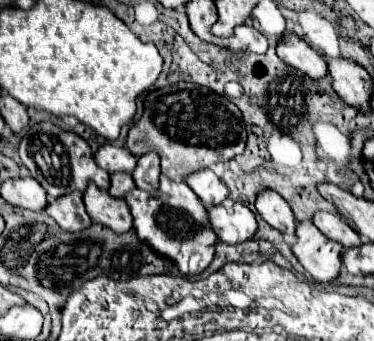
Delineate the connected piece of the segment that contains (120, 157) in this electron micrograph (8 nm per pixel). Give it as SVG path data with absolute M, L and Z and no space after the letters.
M110 143L102 145L98 149L98 153L94 155L94 159L110 175L114 175L114 173L132 173L136 169L136 163L138 163L138 159L128 149L114 147Z

